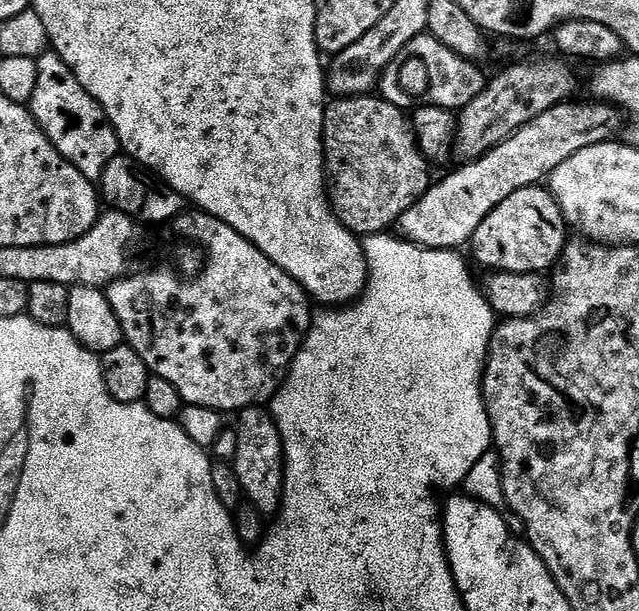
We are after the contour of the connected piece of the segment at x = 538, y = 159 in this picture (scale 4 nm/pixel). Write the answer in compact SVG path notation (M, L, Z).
M562 103L546 110L510 138L493 147L483 157L460 164L448 177L434 182L418 201L400 215L398 236L426 249L453 249L466 246L482 221L513 191L529 189L540 184L565 159L590 145L600 145L620 132L618 108L606 103L571 105Z

